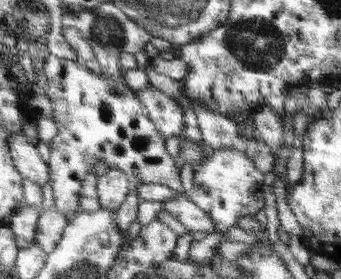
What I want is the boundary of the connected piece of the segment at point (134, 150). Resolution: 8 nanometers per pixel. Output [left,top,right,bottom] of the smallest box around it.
[44,54,184,213]

